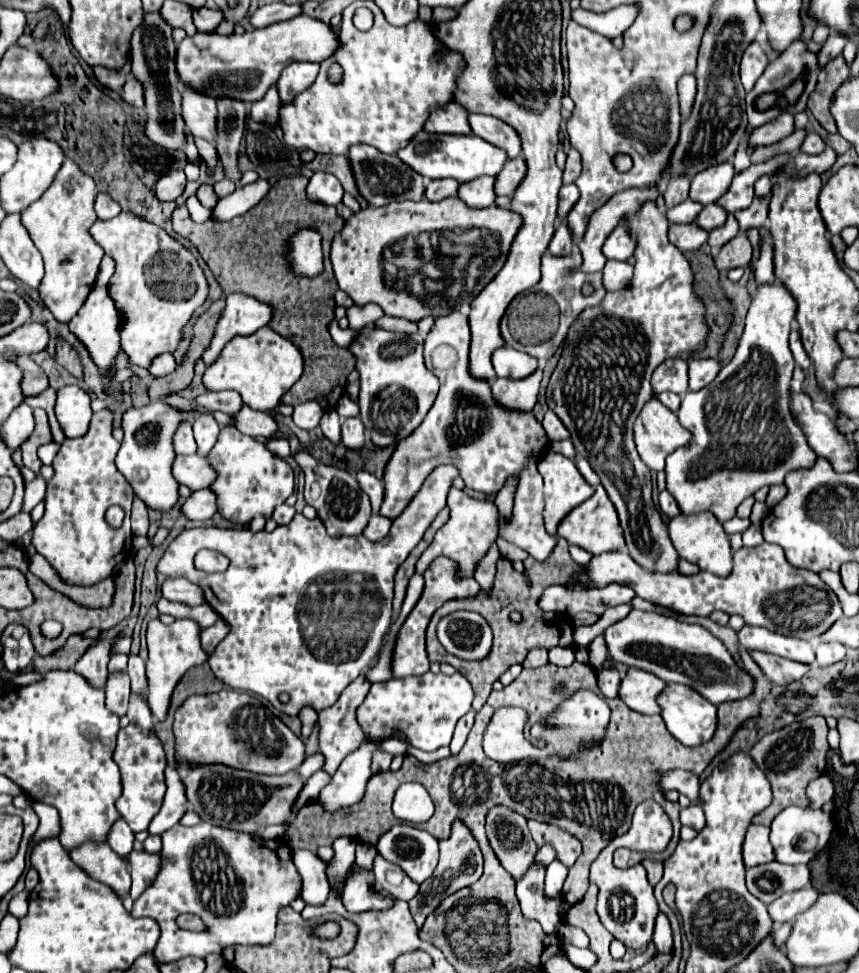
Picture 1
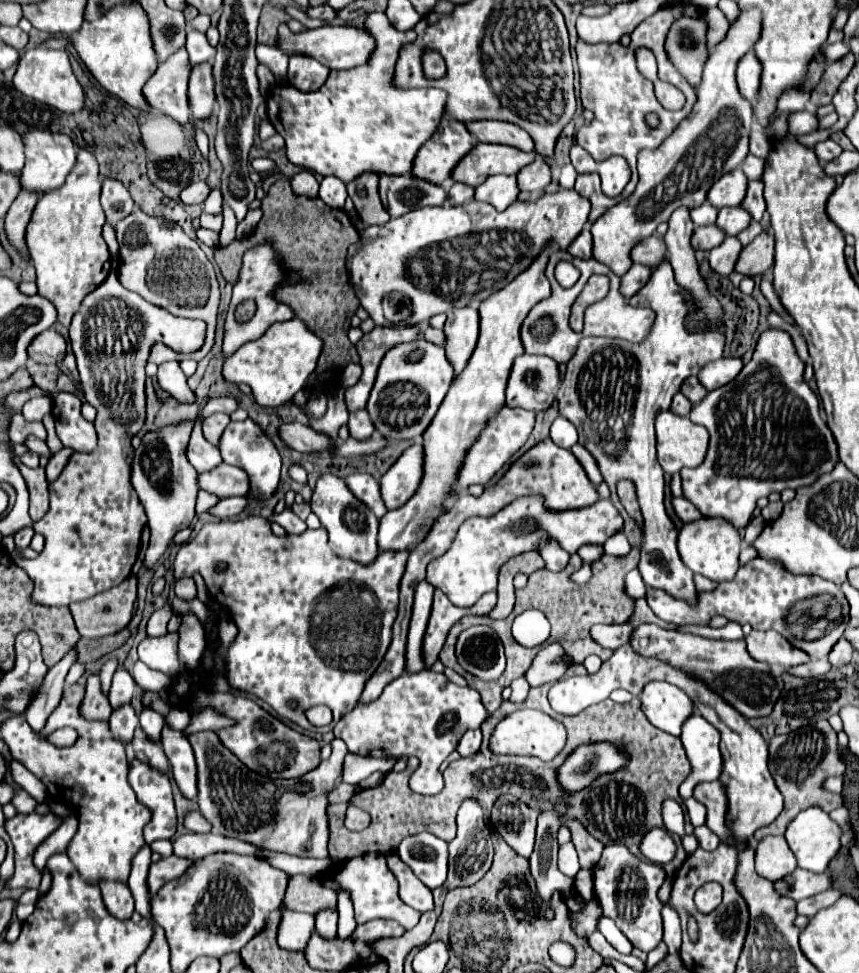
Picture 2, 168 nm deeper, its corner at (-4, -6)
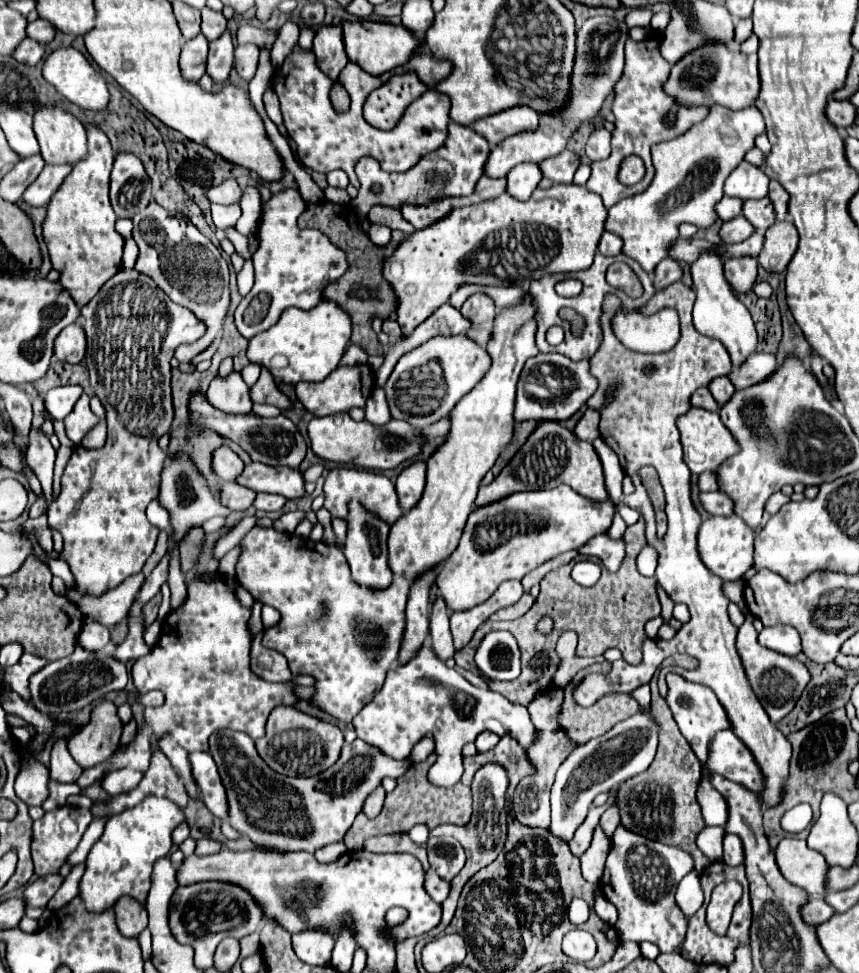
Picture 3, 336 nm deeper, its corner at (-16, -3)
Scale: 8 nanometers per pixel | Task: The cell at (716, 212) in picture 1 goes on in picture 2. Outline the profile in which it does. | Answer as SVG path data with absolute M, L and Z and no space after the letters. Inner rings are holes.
M724 207L718 213L716 225L726 235L738 235L740 231L744 231L744 227L748 227L750 221L752 221L752 217L748 215L748 211L744 207Z

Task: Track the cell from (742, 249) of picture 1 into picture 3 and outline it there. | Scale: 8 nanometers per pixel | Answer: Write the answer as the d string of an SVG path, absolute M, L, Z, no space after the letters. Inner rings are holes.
M774 222L766 230L766 242L758 264L768 272L784 272L798 248L798 232L790 222Z

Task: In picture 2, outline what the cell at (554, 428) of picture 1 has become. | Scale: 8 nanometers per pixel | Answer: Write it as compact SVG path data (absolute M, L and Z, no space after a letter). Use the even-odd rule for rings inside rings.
M558 417L558 419L552 423L550 437L552 437L552 441L554 441L558 447L564 447L564 449L570 449L570 447L578 441L576 427L574 427L568 419L564 419L564 417Z

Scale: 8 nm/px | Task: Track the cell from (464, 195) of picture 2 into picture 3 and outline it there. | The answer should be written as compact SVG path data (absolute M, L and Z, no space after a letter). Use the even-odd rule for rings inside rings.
M482 176L476 184L476 190L474 194L480 198L480 200L490 200L490 198L496 198L504 192L504 178L488 178L488 176Z

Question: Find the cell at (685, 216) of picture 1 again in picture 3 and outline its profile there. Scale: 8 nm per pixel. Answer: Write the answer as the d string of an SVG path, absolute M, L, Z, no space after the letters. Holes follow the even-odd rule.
M724 196L724 198L714 206L714 210L716 210L718 218L720 218L722 222L726 222L726 220L732 220L734 216L740 214L740 206L742 206L742 200L736 200L736 198L728 198L728 196Z

